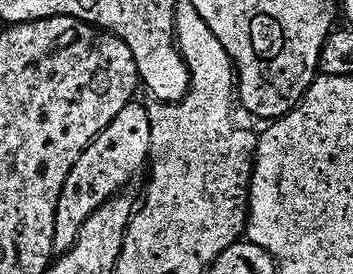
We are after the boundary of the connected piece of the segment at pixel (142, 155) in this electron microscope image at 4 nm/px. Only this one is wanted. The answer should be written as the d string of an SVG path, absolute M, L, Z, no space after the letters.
M137 103L127 104L100 132L91 138L91 143L77 157L61 193L57 197L55 224L53 225L52 248L62 253L71 248L85 217L93 213L105 200L118 195L123 187L148 162L151 155L151 122L149 110Z

